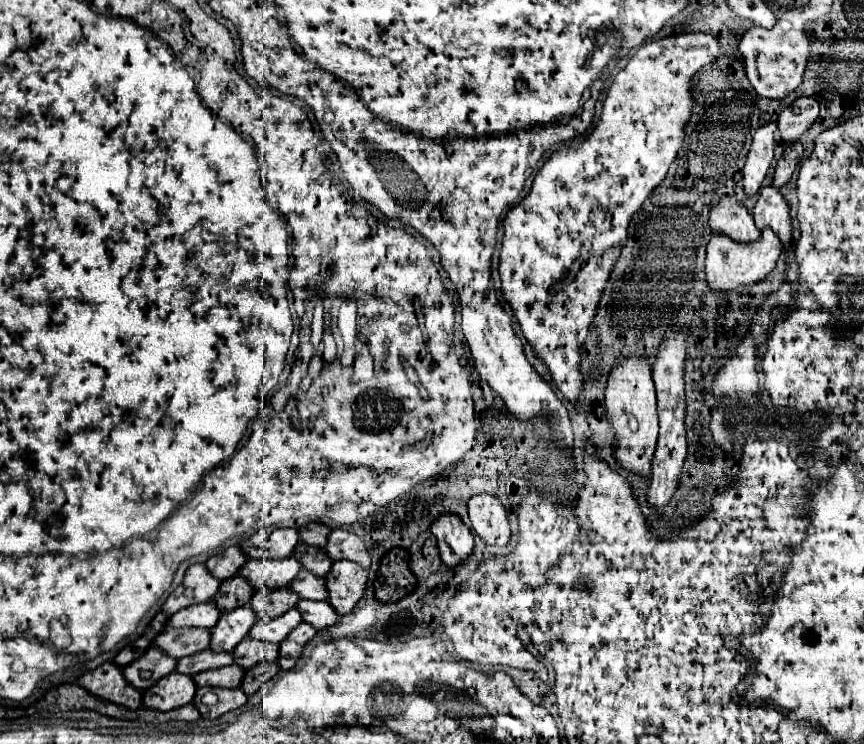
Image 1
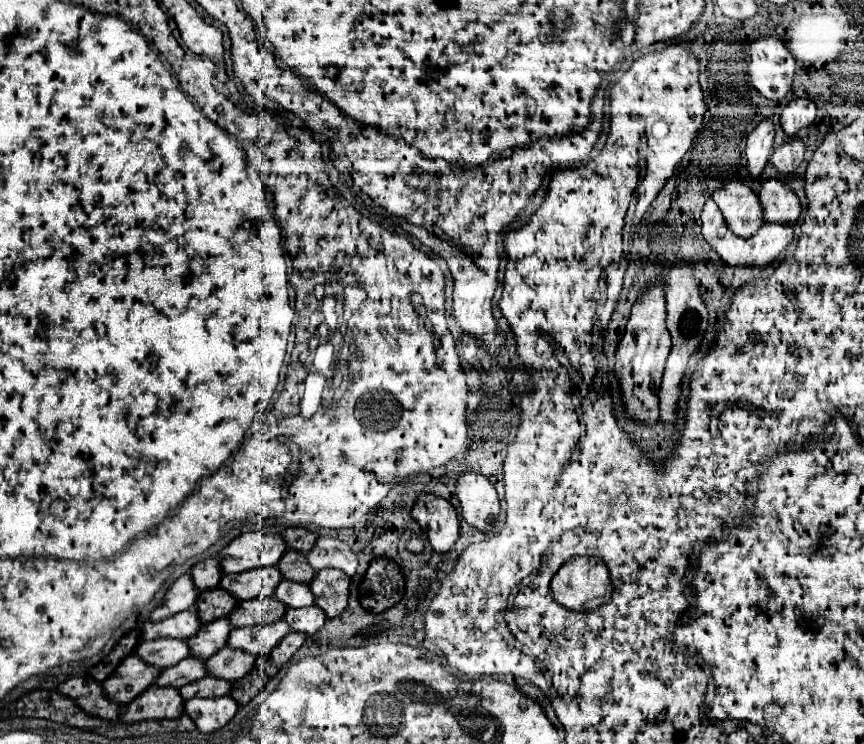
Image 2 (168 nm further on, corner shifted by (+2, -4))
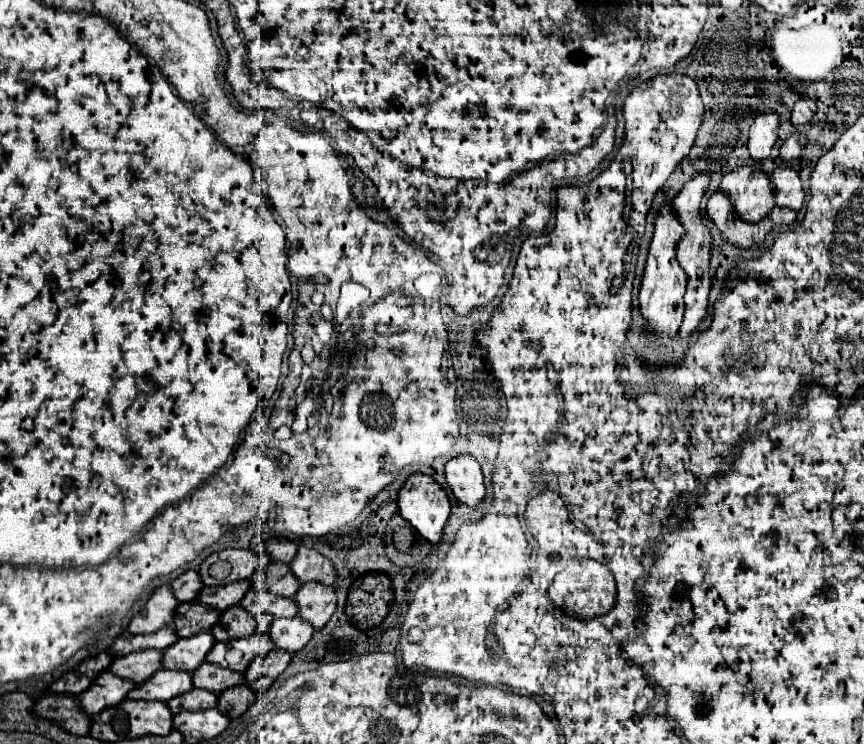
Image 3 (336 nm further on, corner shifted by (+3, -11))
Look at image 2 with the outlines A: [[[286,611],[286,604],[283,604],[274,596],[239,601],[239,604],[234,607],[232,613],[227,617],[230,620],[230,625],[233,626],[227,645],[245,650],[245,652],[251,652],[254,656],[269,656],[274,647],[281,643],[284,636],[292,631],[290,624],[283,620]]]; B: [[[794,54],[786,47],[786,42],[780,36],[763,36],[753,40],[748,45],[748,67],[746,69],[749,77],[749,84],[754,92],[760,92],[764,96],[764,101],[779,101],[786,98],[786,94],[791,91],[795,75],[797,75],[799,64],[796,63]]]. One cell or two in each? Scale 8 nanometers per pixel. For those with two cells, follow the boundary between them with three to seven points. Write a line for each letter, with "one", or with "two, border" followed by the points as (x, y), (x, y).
A: two, border (282, 619), (276, 619), (259, 625), (235, 627), (233, 629)
B: one

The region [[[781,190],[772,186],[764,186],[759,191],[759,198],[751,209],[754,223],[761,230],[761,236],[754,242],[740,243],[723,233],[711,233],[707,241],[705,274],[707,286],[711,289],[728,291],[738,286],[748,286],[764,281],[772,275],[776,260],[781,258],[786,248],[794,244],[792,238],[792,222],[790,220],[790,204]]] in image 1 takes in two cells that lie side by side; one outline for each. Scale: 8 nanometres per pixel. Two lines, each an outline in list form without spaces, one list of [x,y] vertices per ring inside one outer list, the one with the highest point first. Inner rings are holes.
[[[776,185],[764,186],[759,191],[760,197],[756,200],[751,213],[758,230],[771,229],[777,235],[777,239],[789,248],[794,244],[790,204],[780,192]]]
[[[769,228],[761,230],[761,236],[754,242],[740,243],[723,233],[711,233],[707,241],[705,274],[707,286],[711,289],[728,291],[738,286],[748,286],[764,281],[772,275],[770,272],[776,266],[776,260],[781,258],[786,250],[785,245]]]

